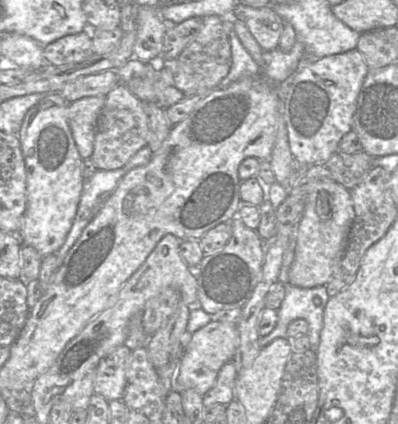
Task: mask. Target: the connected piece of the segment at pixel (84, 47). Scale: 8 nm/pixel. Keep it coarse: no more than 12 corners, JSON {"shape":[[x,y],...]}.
{"shape":[[84,31],[43,47],[52,66],[82,63],[92,54]]}

